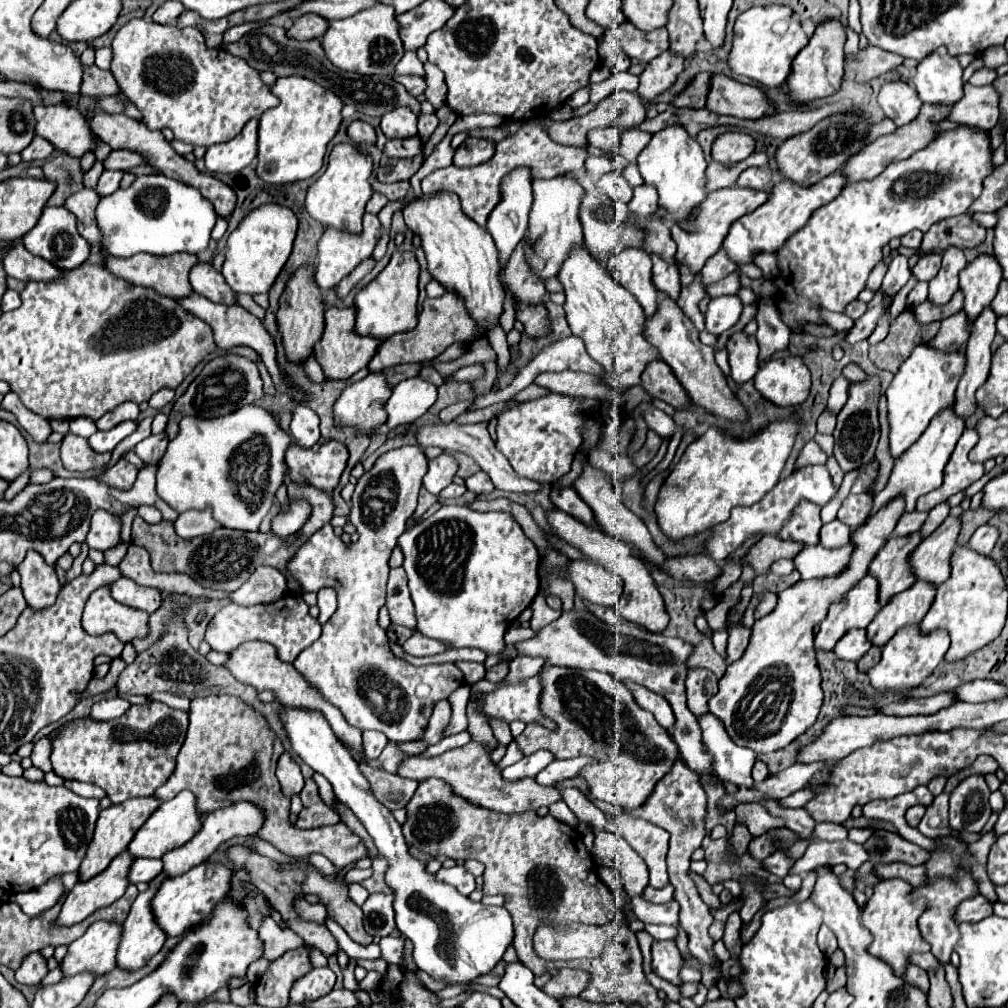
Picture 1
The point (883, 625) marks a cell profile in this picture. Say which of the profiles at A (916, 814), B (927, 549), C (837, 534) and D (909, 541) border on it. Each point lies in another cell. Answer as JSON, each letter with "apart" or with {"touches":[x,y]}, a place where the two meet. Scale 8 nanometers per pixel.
{"A":"apart","B":{"touches":[927,581]},"C":"apart","D":{"touches":[899,592]}}

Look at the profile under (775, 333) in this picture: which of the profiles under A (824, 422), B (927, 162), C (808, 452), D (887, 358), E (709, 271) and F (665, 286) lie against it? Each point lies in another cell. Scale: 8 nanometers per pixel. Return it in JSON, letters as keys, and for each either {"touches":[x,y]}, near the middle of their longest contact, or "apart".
{"A":"apart","B":{"touches":[780,317]},"C":"apart","D":"apart","E":"apart","F":"apart"}

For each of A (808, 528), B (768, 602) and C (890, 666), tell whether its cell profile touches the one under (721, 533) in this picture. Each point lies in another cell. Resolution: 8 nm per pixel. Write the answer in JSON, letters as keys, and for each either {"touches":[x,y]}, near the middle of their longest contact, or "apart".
{"A":{"touches":[796,507]},"B":"apart","C":"apart"}

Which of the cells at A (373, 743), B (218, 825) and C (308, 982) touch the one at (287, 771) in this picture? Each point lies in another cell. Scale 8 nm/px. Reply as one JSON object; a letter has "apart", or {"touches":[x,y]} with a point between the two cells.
{"A":"apart","B":"apart","C":"apart"}

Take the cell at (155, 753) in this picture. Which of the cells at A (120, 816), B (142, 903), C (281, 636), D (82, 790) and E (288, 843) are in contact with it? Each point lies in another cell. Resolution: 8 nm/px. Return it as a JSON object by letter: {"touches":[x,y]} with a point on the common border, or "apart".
{"A":{"touches":[133,798]},"B":"apart","C":"apart","D":{"touches":[89,783]},"E":{"touches":[177,754]}}

